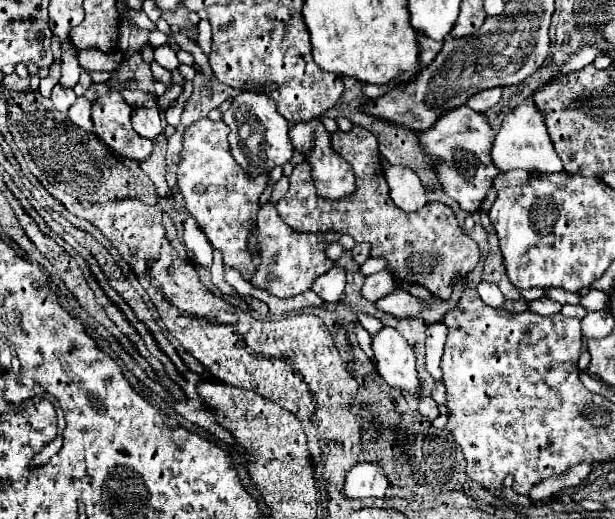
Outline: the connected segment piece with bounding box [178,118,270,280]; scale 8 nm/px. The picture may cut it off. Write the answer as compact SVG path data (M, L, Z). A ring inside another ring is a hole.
M200 118L192 126L188 126L188 130L184 134L184 146L182 146L180 158L182 160L178 164L178 186L180 186L180 192L186 200L188 212L198 220L198 224L204 230L210 244L224 254L224 264L238 268L242 272L244 280L250 280L258 268L258 258L254 258L248 252L246 238L252 230L252 222L254 222L256 210L258 210L258 200L270 182L270 174L268 172L258 174L258 178L246 178L246 174L242 174L242 166L238 166L238 162L234 162L234 158L230 158L228 130L226 130L226 124L222 120L214 122L210 118Z

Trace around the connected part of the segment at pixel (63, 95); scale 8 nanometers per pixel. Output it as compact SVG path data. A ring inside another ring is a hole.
M56 84L52 88L52 94L50 94L54 106L60 110L60 112L68 112L68 108L72 106L72 102L76 100L76 94L72 92L72 88L66 88L62 84Z

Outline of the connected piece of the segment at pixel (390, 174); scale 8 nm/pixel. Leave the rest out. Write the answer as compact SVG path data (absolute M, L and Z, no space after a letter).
M388 166L384 168L384 176L390 186L390 198L404 212L418 212L428 202L426 190L414 170L406 166Z

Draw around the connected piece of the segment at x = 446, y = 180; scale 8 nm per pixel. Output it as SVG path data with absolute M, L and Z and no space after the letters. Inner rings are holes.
M462 104L458 106L458 110L442 114L442 118L438 118L438 122L434 122L430 130L422 130L416 136L422 154L430 160L432 170L436 172L436 178L442 184L444 194L456 200L464 212L478 212L482 200L486 198L486 192L492 186L494 176L498 174L490 160L496 130L490 126L488 118L484 114L470 110L470 106ZM438 158L442 158L442 166L436 164Z

